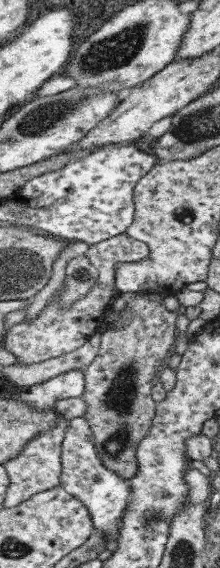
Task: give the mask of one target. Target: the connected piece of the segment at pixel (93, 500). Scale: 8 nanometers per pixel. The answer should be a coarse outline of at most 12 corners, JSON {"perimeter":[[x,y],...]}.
{"perimeter":[[72,419],[59,486],[88,509],[118,548],[117,522],[132,491],[99,459],[91,426]]}

